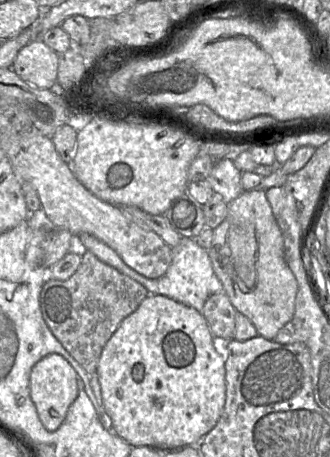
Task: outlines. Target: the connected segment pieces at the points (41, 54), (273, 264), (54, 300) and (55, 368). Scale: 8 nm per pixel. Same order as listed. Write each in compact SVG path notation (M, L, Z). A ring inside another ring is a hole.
M35 39L18 51L11 69L36 88L55 89L58 62L58 54L41 39Z
M243 191L228 203L227 216L214 229L208 252L213 269L236 311L250 320L259 336L273 340L293 317L298 284L285 261L283 235L265 191Z
M87 250L77 271L69 279L50 278L45 282L40 293L40 307L52 334L88 374L93 374L107 341L124 318L148 296L143 285Z
M51 353L33 366L29 385L30 397L41 423L50 432L57 430L65 420L70 405L78 396L76 371L61 355Z

